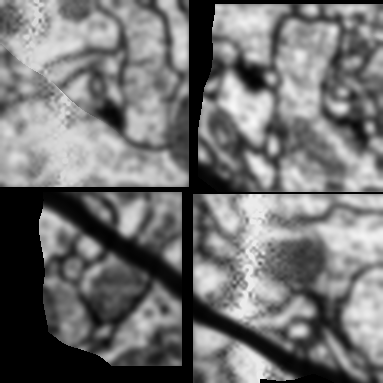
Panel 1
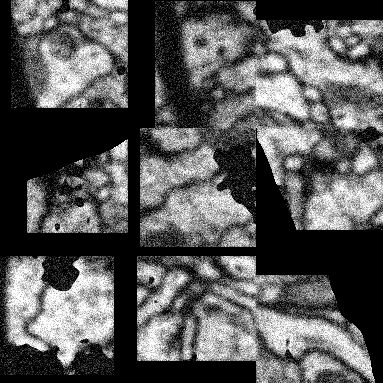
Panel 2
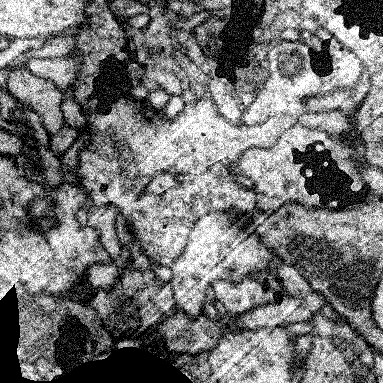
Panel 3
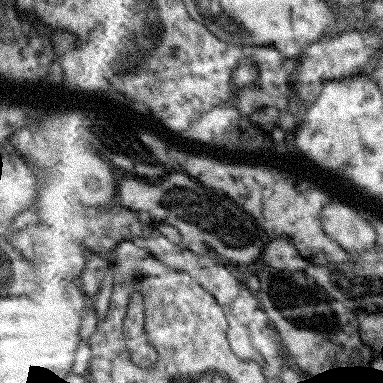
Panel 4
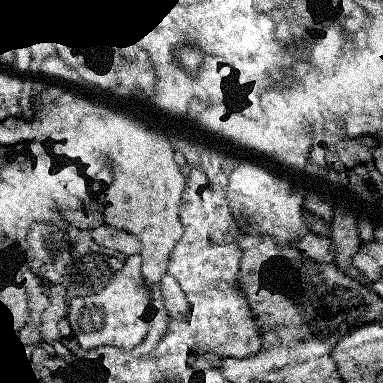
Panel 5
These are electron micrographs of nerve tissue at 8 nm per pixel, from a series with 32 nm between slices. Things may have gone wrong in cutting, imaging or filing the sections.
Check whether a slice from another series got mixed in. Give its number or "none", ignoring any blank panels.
4

